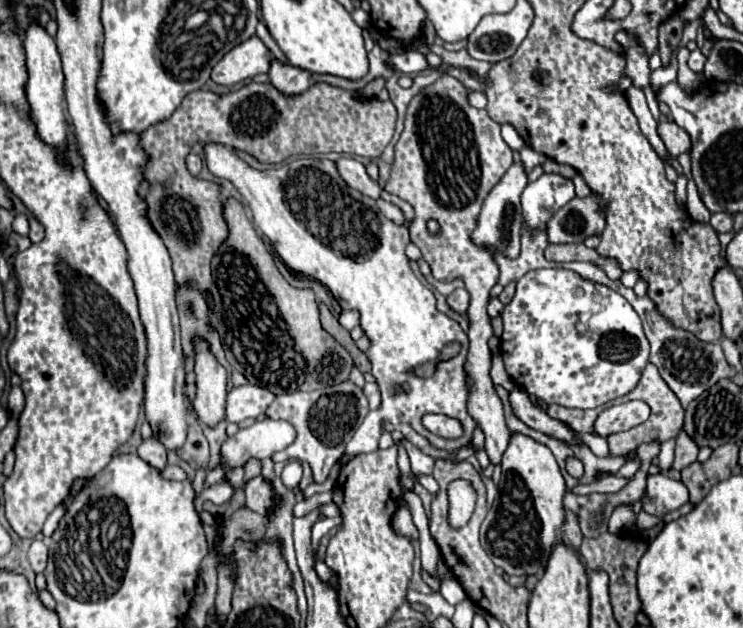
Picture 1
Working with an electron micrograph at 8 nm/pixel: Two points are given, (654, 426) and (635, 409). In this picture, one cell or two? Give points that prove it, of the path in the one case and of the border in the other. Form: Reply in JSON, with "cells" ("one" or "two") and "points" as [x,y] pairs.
{"cells":"two","points":[[606,439],[612,436],[612,434],[627,432],[650,418],[651,408],[644,400],[630,400],[629,402],[617,403]]}

